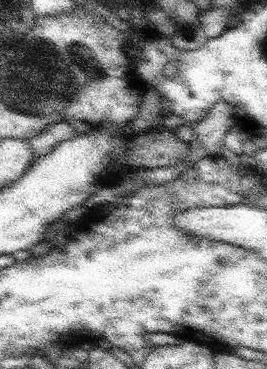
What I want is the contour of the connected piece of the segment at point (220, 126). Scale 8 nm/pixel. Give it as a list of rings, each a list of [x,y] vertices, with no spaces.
[[[218,102],[210,108],[206,116],[192,128],[198,134],[198,140],[202,141],[210,156],[220,155],[220,146],[224,145],[226,132],[237,124],[234,107],[226,102]]]

